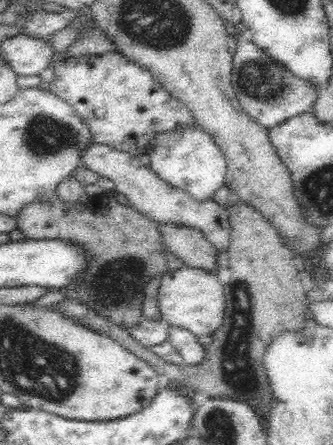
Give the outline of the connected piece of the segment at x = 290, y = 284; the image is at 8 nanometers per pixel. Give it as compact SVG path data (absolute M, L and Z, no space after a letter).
M239 200L238 205L229 213L231 226L231 243L228 260L232 276L230 283L224 286L225 316L222 325L208 338L202 361L196 365L174 365L153 355L150 348L142 349L142 360L147 361L158 374L165 374L171 383L179 383L192 392L207 393L209 398L240 398L248 407L256 412L260 419L268 421L270 401L274 396L268 387L268 376L265 372L264 357L270 343L276 341L284 332L300 332L306 325L312 324L306 318L308 301L306 291L301 283L301 277L294 263L294 252L283 244L279 233L252 205Z

